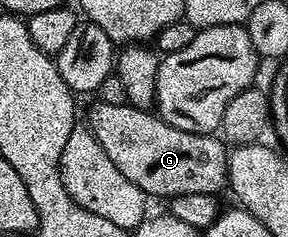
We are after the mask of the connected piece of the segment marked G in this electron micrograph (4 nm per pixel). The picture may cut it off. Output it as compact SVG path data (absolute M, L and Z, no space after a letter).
M99 102L95 106L96 108L85 120L86 127L90 128L93 138L97 138L101 150L105 150L109 162L113 162L113 166L117 166L117 170L121 170L121 174L125 174L125 178L129 178L129 182L133 182L133 186L140 188L148 197L170 198L181 194L201 194L202 192L215 194L218 193L219 187L227 184L229 152L218 135L202 136L185 130L177 130L148 109L133 108L128 103L107 105Z

